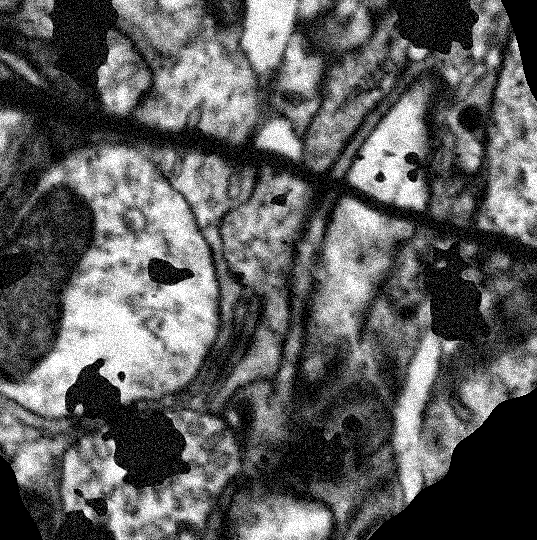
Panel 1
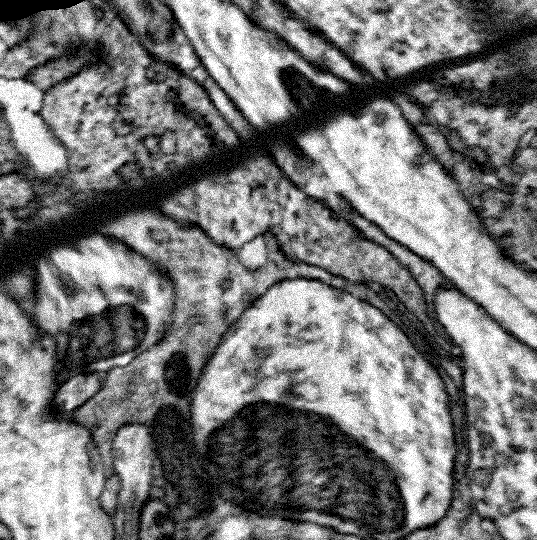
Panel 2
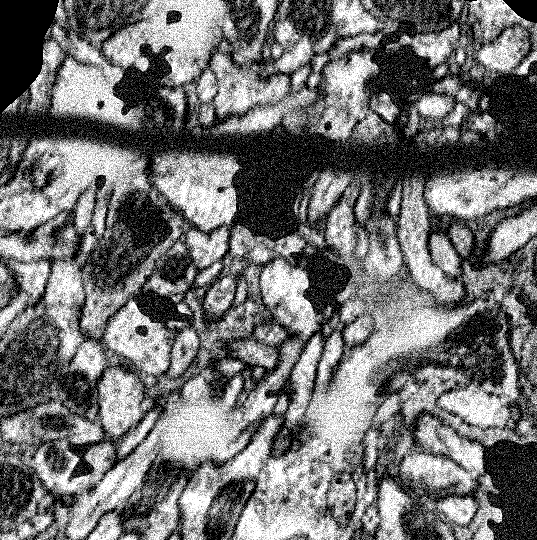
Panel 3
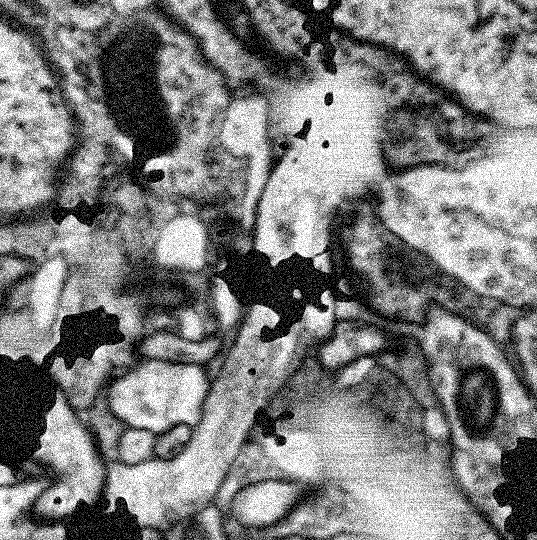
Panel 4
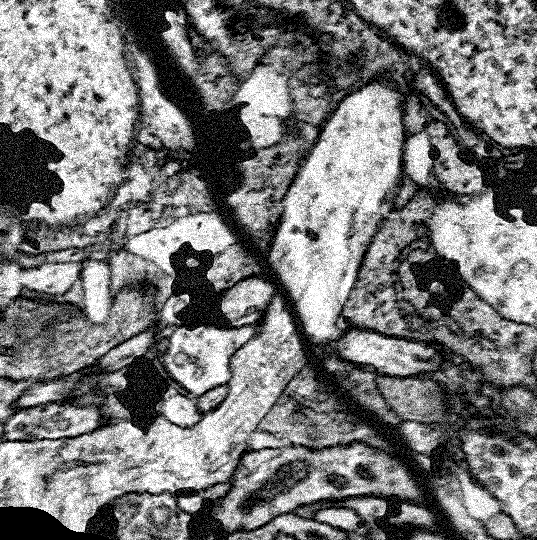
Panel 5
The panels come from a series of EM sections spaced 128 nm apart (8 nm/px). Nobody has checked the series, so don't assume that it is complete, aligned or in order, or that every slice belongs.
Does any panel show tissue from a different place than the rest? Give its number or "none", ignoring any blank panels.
3

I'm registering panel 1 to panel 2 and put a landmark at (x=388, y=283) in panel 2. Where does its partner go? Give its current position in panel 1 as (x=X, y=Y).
(x=244, y=321)

